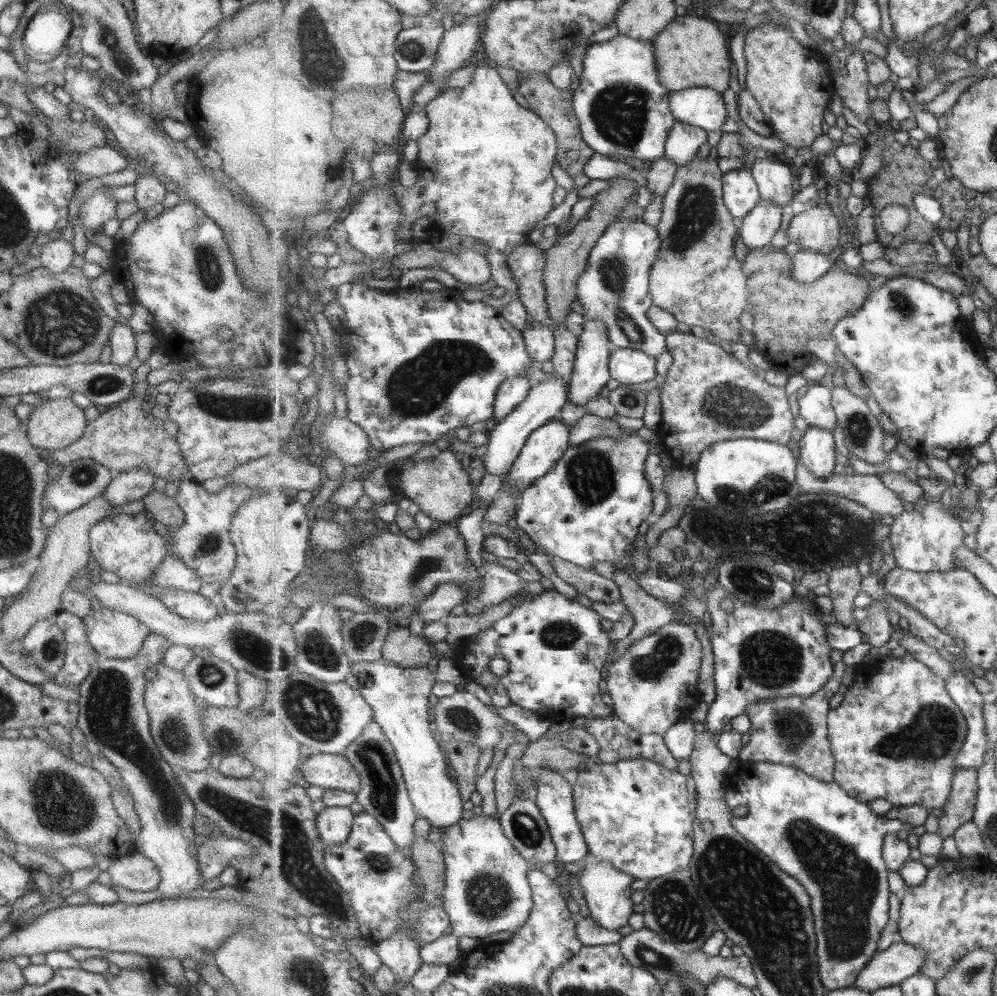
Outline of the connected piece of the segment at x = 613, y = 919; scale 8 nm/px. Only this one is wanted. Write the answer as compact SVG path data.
M594 854L587 855L585 861L581 863L581 872L576 875L577 881L583 888L585 901L592 916L603 928L607 930L619 930L621 926L629 924L629 918L635 914L636 900L631 898L631 884L635 882L635 877L627 875L625 872L615 869L610 862L599 860Z

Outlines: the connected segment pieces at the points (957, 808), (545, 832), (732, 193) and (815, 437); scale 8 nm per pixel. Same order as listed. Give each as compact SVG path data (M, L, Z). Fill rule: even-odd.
M966 770L956 774L949 805L942 810L939 834L945 838L954 836L957 829L972 820L979 793L978 770Z
M534 797L517 800L499 819L507 838L525 860L551 864L558 858L550 826Z
M750 168L733 169L724 174L724 203L739 222L760 203L758 182Z
M810 425L799 442L799 448L800 460L811 469L811 472L822 479L835 474L837 450L832 430Z

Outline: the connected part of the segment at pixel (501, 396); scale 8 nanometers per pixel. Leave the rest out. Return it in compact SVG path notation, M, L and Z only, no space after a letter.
M517 376L506 380L500 388L495 402L495 420L500 422L519 407L531 391L531 382L527 377Z

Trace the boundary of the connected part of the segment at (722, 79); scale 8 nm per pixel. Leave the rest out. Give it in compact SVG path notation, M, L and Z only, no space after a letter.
M677 15L666 30L656 36L653 43L659 82L671 93L693 87L725 92L734 86L734 78L731 76L733 62L727 45L729 40L715 21L696 15Z

